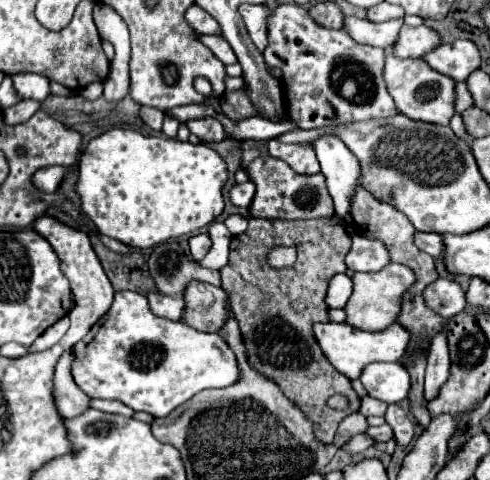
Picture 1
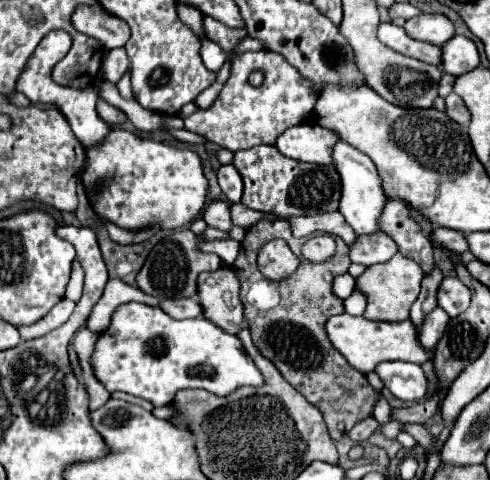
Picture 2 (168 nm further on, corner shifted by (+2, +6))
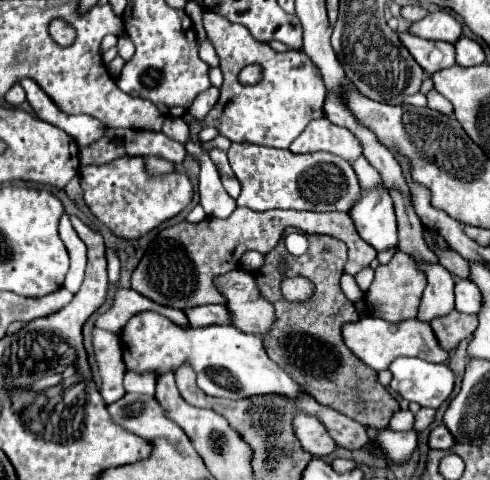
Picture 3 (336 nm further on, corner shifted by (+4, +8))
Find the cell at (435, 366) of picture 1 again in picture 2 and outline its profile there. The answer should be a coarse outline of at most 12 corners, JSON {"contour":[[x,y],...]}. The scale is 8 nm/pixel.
{"contour":[[439,306],[425,316],[419,340],[435,354],[449,316]]}

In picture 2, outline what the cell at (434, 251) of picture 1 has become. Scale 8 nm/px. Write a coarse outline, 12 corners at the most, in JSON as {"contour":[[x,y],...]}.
{"contour":[[435,228],[435,242],[455,254],[467,250],[465,236],[457,230]]}

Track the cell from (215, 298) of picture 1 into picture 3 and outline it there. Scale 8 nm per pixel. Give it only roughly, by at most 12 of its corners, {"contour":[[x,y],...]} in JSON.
{"contour":[[251,272],[217,276],[235,328],[257,336],[271,330],[275,308]]}

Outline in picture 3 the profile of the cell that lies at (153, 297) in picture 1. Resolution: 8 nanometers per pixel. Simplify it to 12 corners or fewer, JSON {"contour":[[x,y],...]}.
{"contour":[[221,304],[185,310],[193,328],[231,324]]}

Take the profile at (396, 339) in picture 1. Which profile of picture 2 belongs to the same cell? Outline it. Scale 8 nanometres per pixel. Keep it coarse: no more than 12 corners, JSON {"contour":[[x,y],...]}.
{"contour":[[339,314],[331,344],[361,374],[429,360],[415,326]]}

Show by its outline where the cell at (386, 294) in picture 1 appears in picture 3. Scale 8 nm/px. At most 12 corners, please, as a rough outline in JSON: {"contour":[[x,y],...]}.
{"contour":[[395,252],[375,270],[367,312],[387,322],[417,318],[425,274]]}

